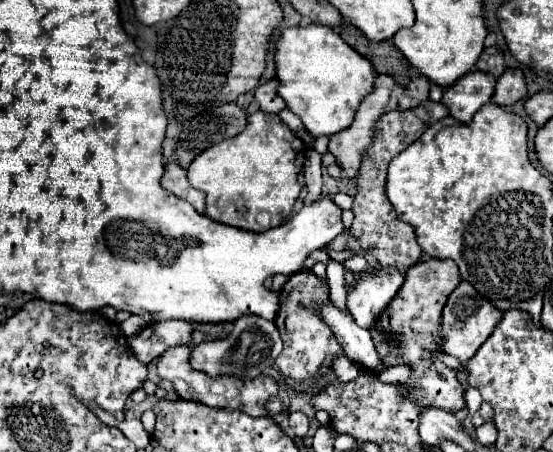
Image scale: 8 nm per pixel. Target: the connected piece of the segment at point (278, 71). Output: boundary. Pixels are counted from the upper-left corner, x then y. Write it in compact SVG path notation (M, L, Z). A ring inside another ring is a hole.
M311 23L305 27L297 25L281 31L279 39L275 41L275 79L279 81L277 93L287 103L287 109L291 109L301 119L303 127L311 135L319 137L319 135L335 135L353 123L361 99L373 89L375 71L371 63L363 55L353 51L331 27Z

